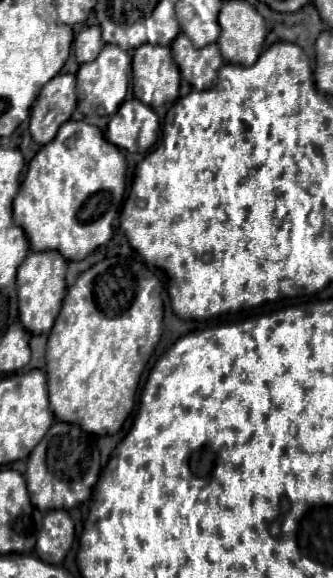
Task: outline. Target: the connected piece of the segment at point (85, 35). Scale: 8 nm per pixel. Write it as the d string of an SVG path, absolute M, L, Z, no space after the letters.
M88 26L88 28L84 28L74 38L74 54L76 54L78 64L92 62L100 54L102 46L104 46L104 42L100 38L100 26Z

